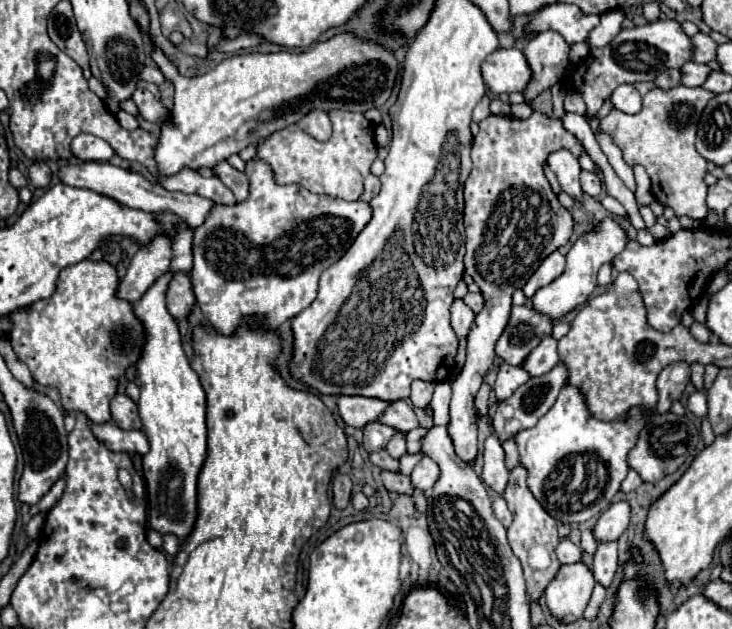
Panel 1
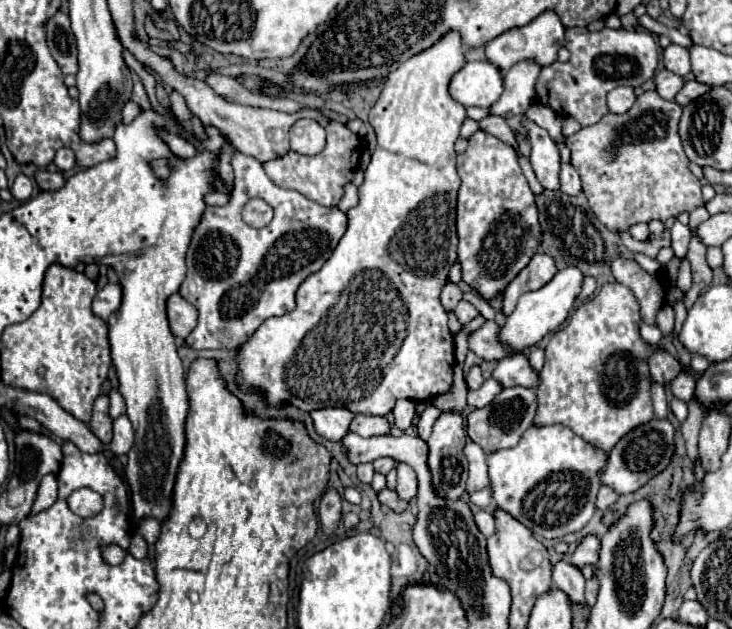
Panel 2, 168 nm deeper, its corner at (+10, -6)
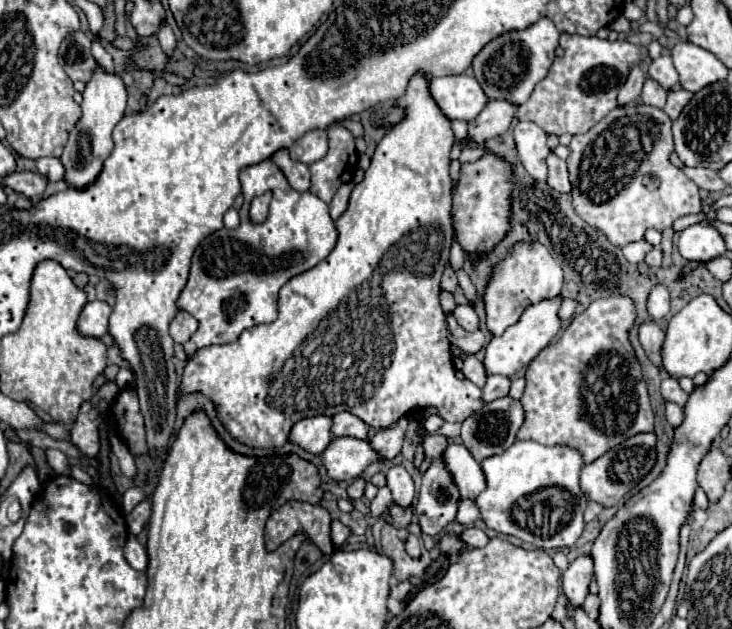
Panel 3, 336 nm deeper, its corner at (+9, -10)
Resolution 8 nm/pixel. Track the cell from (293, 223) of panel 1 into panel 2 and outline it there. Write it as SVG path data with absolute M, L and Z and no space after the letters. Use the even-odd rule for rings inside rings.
M235 152L231 164L235 170L235 182L229 194L229 202L225 206L209 206L203 212L197 228L193 230L193 238L187 250L187 278L179 288L179 294L199 312L195 330L185 338L185 342L197 350L239 348L267 318L289 314L295 308L295 292L301 282L329 260L337 242L347 230L345 212L341 212L339 208L325 208L295 190L275 186L265 174L261 162L257 162L255 158ZM251 198L263 198L269 206L273 206L275 216L269 226L255 230L243 222L241 210Z

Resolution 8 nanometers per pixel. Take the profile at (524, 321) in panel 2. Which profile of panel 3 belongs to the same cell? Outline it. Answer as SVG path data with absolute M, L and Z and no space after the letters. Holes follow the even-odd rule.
M552 298L546 302L538 302L522 314L520 322L510 326L502 336L492 338L490 344L486 346L486 356L484 356L484 368L486 374L500 374L500 376L514 376L520 370L524 370L542 348L550 344L550 340L558 334L560 330L560 318L558 318L558 308L560 308L562 298Z

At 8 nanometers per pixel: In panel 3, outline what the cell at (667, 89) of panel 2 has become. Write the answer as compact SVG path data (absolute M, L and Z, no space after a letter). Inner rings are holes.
M646 80L644 88L642 88L642 94L640 94L640 100L642 100L642 104L662 108L666 104L666 96L668 96L668 92L662 90L662 86L658 86L656 82Z

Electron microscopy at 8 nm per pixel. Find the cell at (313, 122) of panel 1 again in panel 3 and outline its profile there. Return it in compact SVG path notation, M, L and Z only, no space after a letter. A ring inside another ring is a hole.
M308 130L294 146L290 146L290 158L312 164L326 156L328 150L328 136L326 130Z

